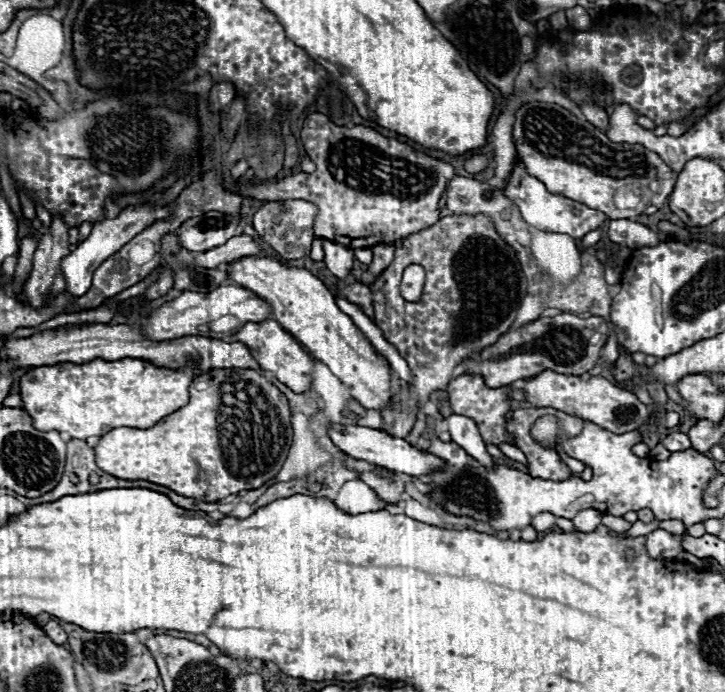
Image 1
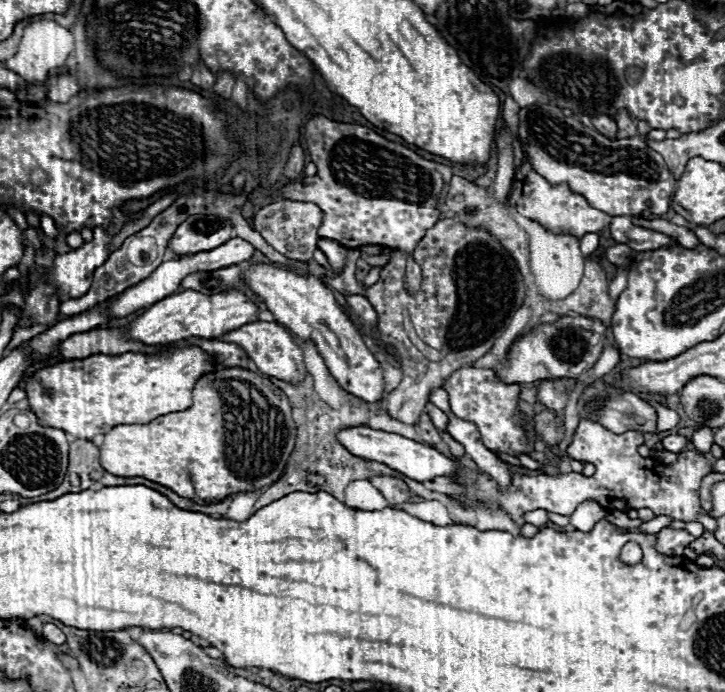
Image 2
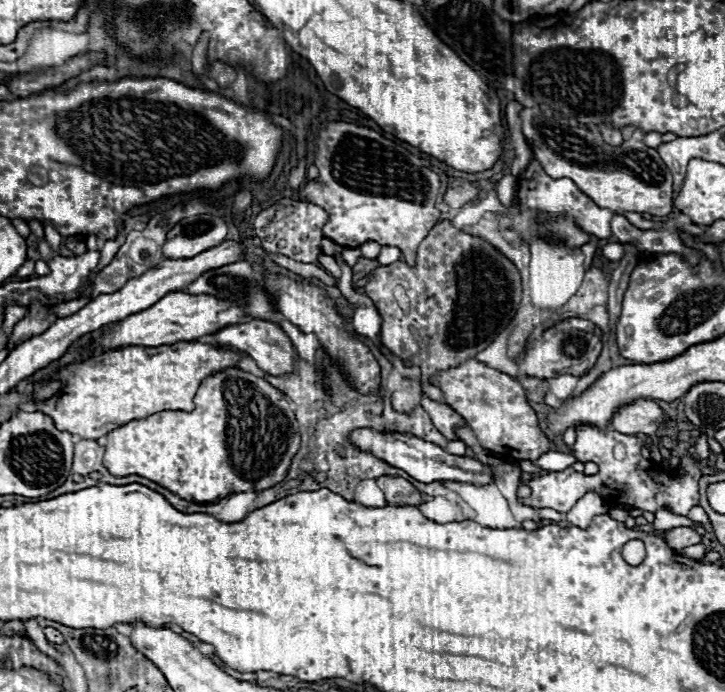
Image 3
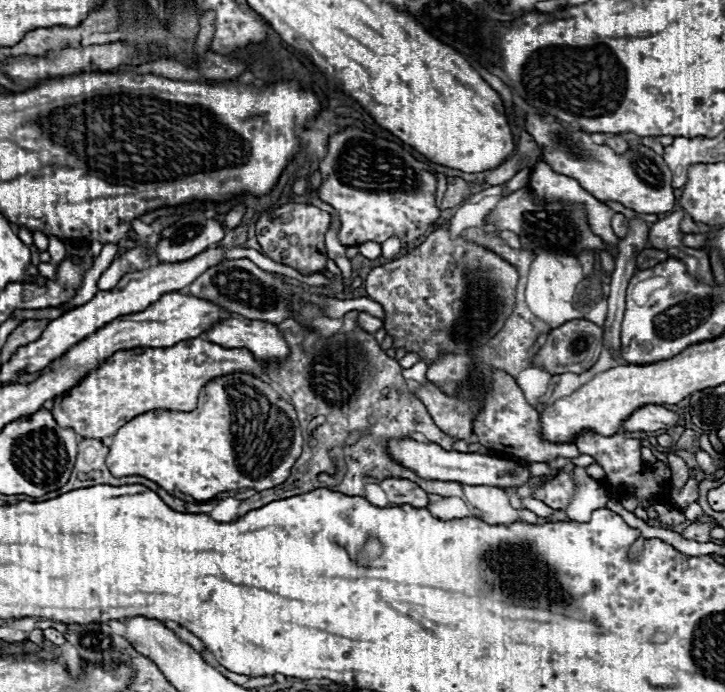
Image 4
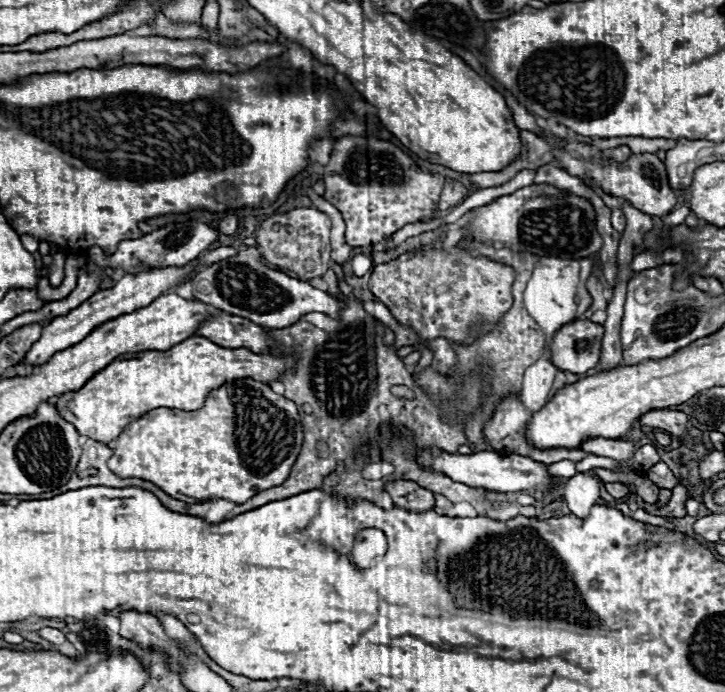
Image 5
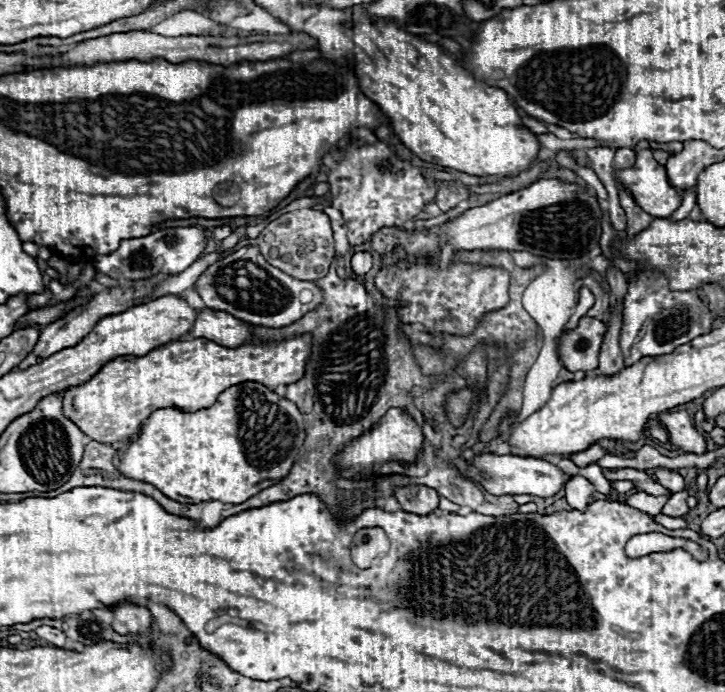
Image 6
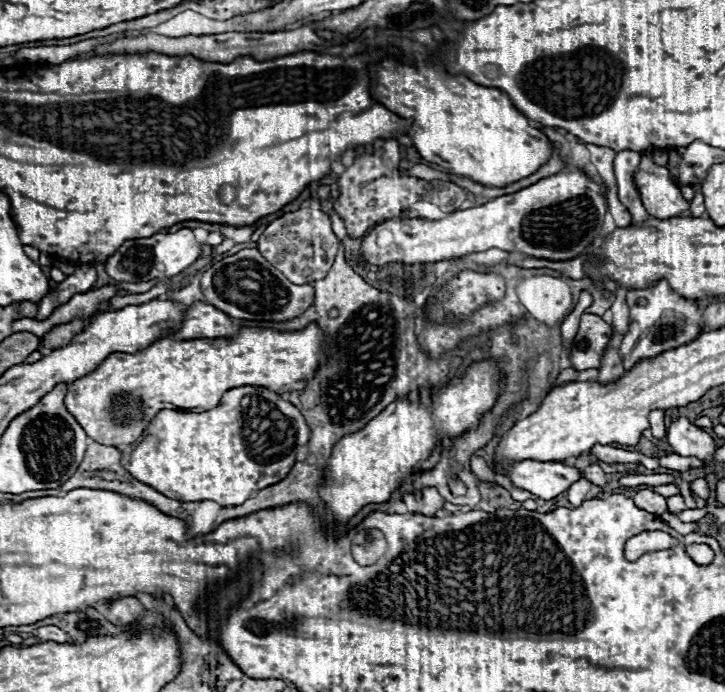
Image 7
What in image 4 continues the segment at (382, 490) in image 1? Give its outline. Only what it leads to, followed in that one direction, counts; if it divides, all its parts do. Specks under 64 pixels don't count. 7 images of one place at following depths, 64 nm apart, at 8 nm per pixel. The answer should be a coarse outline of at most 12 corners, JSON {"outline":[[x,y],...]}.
{"outline":[[386,478],[380,488],[394,506],[426,508],[428,494],[404,478]]}

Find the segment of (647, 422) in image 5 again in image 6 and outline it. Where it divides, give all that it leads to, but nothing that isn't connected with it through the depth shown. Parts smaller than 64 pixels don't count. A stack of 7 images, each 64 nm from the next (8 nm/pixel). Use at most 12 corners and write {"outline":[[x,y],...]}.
{"outline":[[686,412],[658,420],[682,452],[706,452],[706,438]]}

